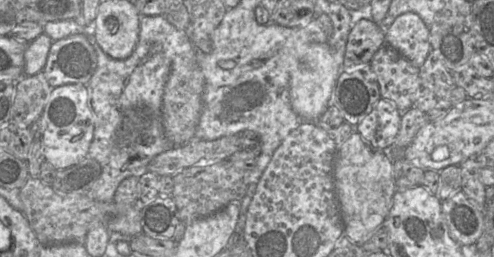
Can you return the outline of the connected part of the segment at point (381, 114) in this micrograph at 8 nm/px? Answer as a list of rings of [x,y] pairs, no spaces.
[[[382,97],[356,126],[355,131],[375,150],[394,145],[400,129],[401,115],[397,107]]]

